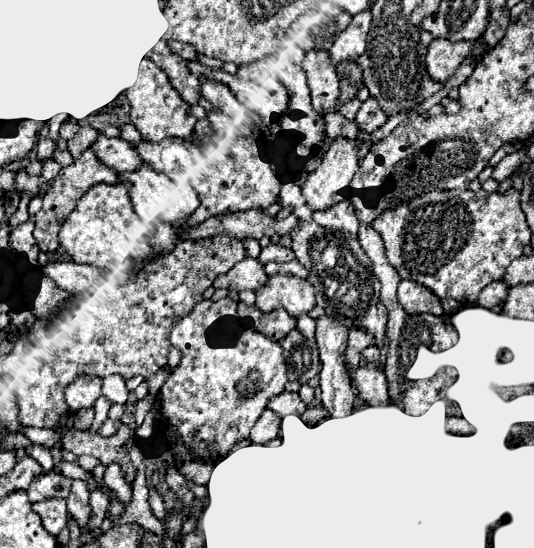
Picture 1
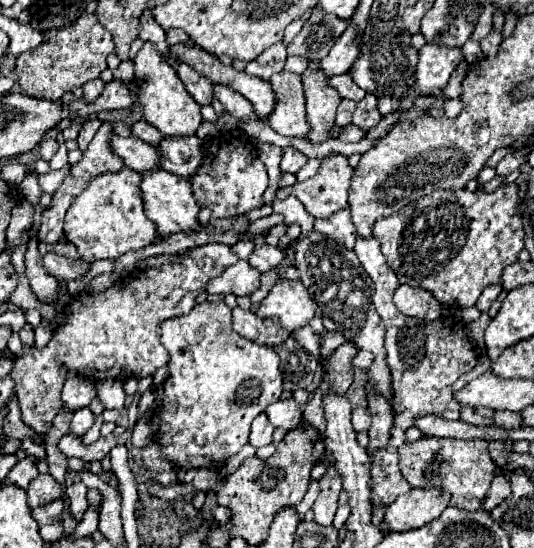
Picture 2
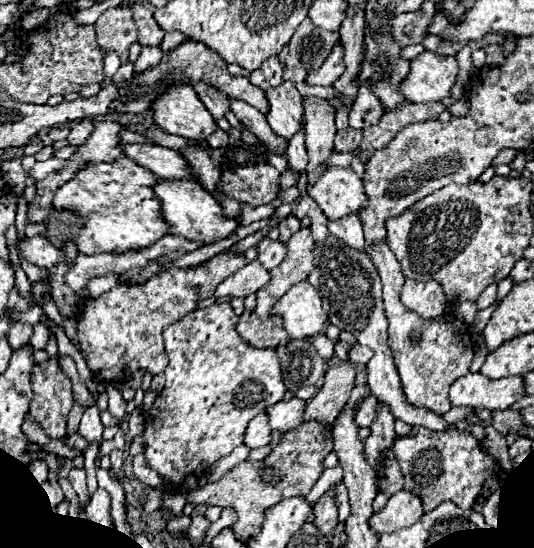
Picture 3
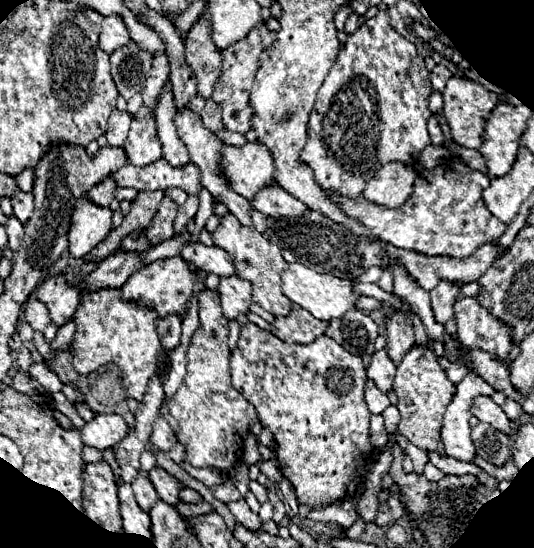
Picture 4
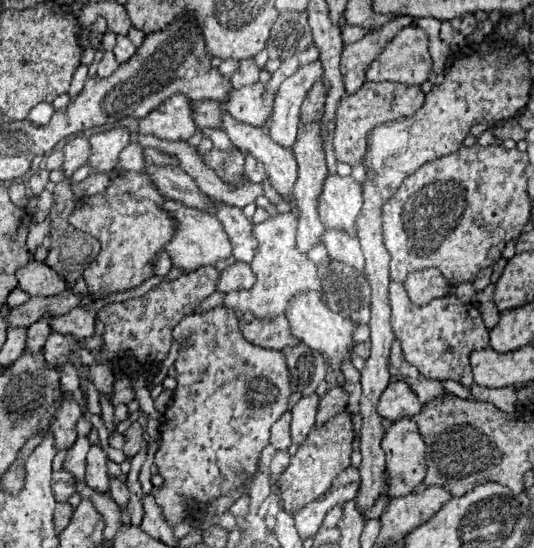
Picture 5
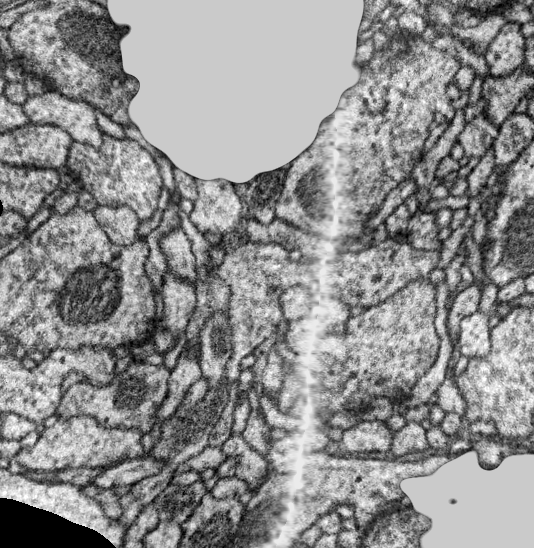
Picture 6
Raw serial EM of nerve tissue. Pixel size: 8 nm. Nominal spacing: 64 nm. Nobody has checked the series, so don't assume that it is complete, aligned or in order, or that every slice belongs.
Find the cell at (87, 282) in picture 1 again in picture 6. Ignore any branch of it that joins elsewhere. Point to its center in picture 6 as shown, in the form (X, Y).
(473, 336)

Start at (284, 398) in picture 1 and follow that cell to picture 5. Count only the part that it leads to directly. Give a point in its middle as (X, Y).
(303, 416)

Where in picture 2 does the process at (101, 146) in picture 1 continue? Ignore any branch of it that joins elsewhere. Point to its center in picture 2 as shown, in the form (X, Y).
(138, 156)

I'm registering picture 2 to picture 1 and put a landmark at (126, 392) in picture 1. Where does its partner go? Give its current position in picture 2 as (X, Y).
(122, 397)

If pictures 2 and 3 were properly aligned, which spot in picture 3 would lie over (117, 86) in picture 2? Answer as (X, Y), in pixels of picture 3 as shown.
(115, 94)

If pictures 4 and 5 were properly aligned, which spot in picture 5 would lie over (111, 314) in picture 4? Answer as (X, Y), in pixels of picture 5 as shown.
(129, 207)

